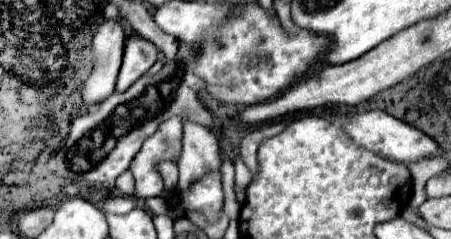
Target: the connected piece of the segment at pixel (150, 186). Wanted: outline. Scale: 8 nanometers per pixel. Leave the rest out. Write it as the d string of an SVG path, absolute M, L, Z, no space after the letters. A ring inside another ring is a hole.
M178 116L162 122L158 132L146 140L138 156L134 156L130 170L134 174L136 198L152 198L164 192L162 176L156 170L156 164L162 160L176 160L182 148L182 122Z

